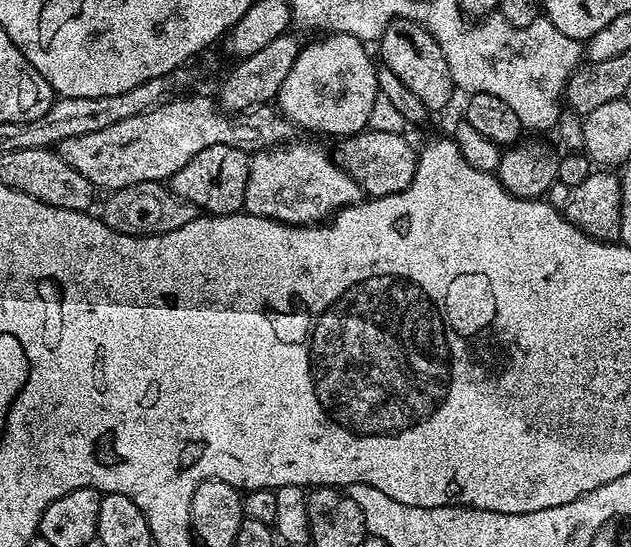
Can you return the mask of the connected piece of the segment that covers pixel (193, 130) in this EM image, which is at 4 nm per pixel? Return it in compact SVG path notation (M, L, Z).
M187 96L164 101L150 113L142 113L133 119L125 119L121 123L113 123L113 127L105 127L105 131L65 139L57 147L57 152L65 159L65 163L69 163L69 167L81 171L81 175L85 175L85 179L89 179L89 183L94 185L96 190L114 191L121 187L129 187L133 183L166 182L177 171L181 171L181 167L185 167L185 163L189 163L193 155L205 151L205 147L228 145L237 147L248 155L254 155L261 149L274 149L292 136L290 135L293 132L291 122L279 112L278 108L270 104L257 105L242 113L229 114L220 111L212 98L210 101L207 97Z

